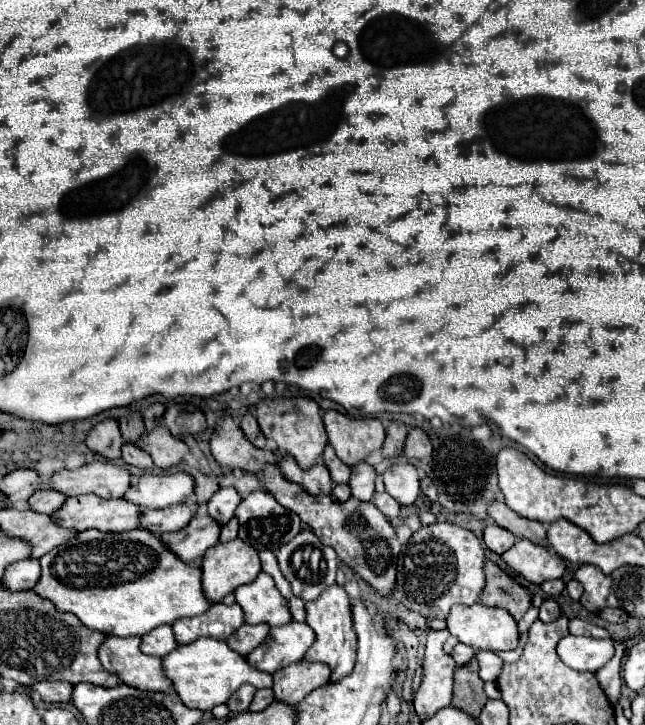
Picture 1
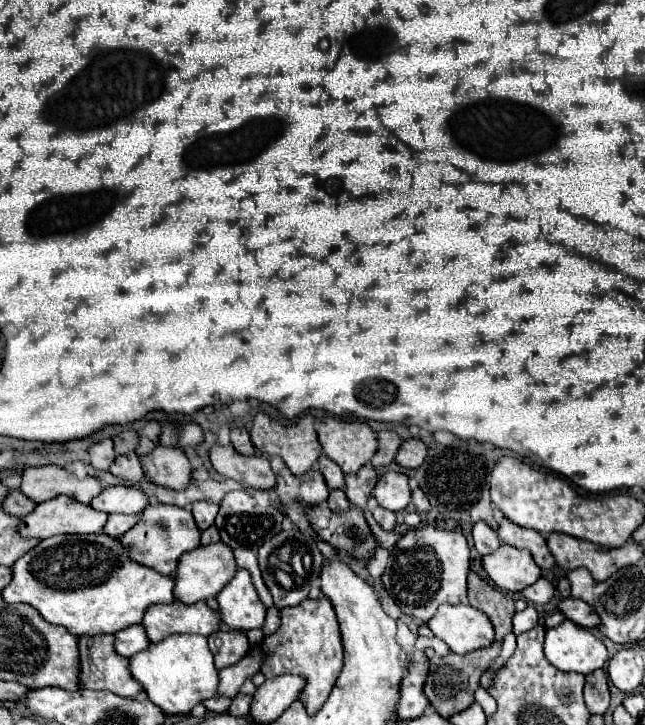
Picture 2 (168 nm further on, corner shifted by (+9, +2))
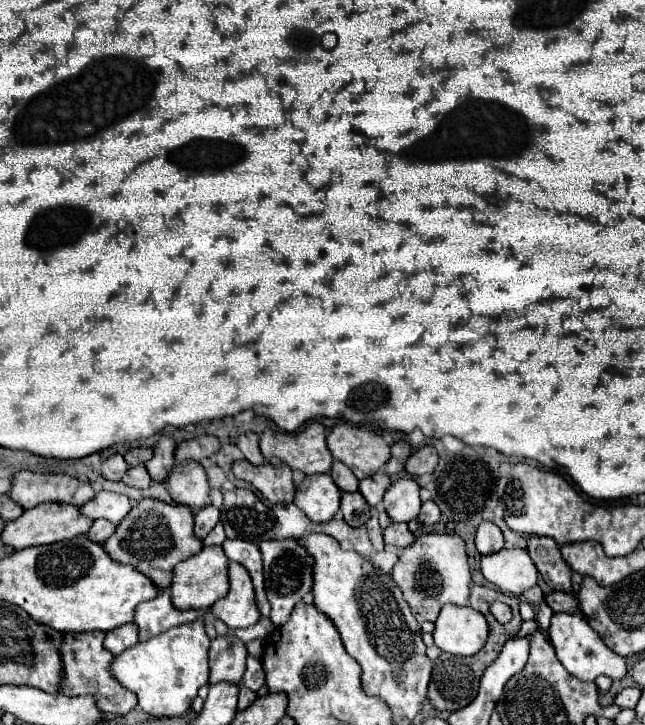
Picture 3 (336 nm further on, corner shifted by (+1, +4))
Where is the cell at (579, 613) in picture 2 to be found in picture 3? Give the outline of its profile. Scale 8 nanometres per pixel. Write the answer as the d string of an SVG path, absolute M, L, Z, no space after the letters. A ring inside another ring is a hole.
M551 592L545 596L545 602L553 608L553 612L577 612L579 610L577 596L567 594L567 592Z

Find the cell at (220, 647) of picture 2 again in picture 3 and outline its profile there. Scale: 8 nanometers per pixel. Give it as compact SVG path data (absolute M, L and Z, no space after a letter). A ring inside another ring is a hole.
M227 632L225 636L217 636L211 642L211 650L209 650L209 666L211 666L209 684L217 684L223 680L233 684L241 682L247 654L249 654L247 646L233 632Z

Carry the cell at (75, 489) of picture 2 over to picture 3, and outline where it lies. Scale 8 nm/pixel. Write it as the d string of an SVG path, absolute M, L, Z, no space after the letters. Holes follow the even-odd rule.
M21 470L13 476L13 488L9 496L25 510L29 510L43 502L65 502L83 506L95 496L95 490L89 482L81 482L67 474L39 474Z

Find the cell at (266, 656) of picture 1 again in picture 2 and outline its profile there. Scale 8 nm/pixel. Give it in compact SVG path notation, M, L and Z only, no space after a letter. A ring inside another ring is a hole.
M253 648L251 654L247 654L241 662L237 662L235 666L223 668L219 672L219 686L217 686L217 696L225 696L225 698L233 698L241 684L249 678L253 678L255 672L261 670L261 648Z

